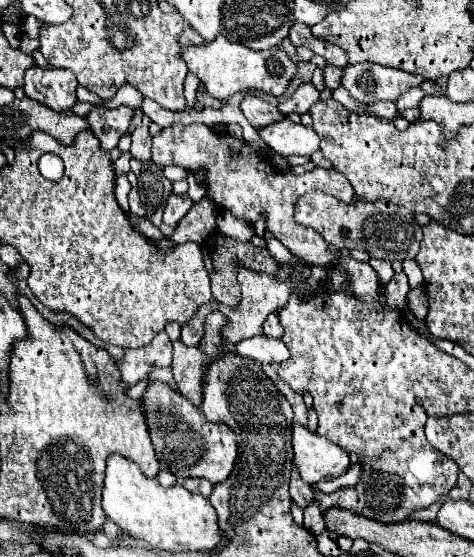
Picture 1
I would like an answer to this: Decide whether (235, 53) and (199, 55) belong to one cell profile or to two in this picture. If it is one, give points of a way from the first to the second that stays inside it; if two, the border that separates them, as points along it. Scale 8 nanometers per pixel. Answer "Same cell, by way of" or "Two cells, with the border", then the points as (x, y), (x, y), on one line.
Same cell, by way of (217, 52)

